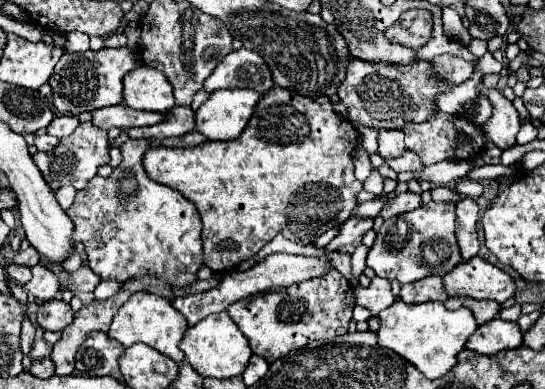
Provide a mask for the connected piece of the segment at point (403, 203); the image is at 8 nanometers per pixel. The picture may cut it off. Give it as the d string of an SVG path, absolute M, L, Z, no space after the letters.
M404 192L404 194L398 194L390 200L384 202L384 208L380 210L380 216L382 220L388 220L388 218L394 218L394 216L400 216L400 214L406 214L410 210L416 210L422 206L422 200L418 194L412 194L412 192Z

